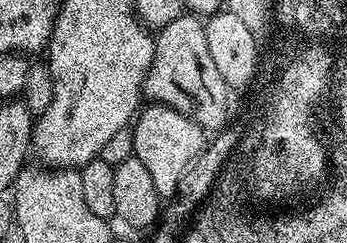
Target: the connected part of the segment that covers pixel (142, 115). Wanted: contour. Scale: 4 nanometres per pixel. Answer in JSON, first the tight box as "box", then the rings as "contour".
{"box":[131,104,207,199],"contour":[[[146,104],[131,125],[133,131],[133,156],[147,167],[155,182],[155,191],[163,199],[172,198],[179,187],[180,177],[189,165],[200,156],[207,144],[206,130],[201,129],[187,115],[166,105]]]}

